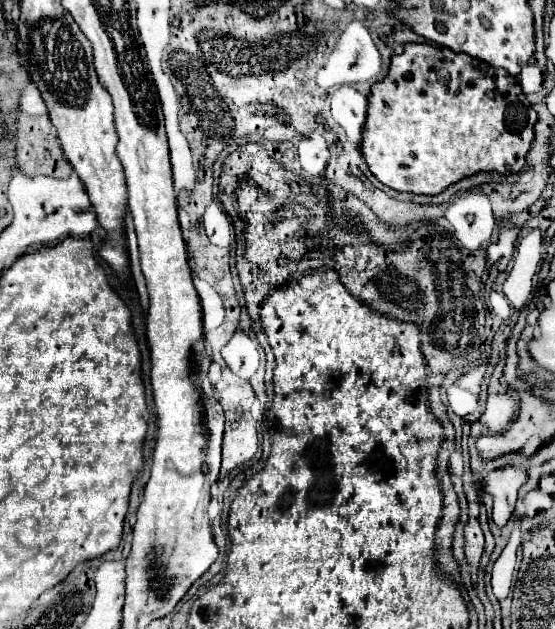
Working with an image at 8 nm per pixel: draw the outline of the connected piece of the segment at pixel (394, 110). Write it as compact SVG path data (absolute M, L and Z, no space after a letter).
M405 43L401 53L393 53L387 75L379 83L373 83L367 101L369 101L367 119L363 125L363 139L361 139L359 151L361 151L361 155L369 167L369 171L383 185L387 185L395 191L409 191L409 193L423 193L423 195L439 195L449 185L457 183L463 177L479 173L479 171L497 171L501 175L521 171L525 165L525 155L527 155L529 145L533 141L533 125L537 121L537 113L533 111L531 103L523 95L521 85L517 83L517 77L509 75L505 69L495 69L481 59L473 59L465 53L455 53L455 51L449 51L447 47L437 47L437 45L427 45L427 43Z

